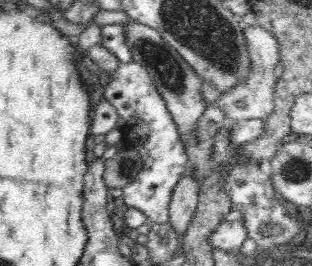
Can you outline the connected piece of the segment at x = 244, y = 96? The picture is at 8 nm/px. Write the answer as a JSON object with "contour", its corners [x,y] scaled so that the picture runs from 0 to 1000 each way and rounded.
{"contour":[[[827,86],[817,98],[795,98],[782,113],[782,139],[788,143],[804,248],[811,248],[804,293],[779,301],[750,335],[715,350],[683,387],[721,414],[728,440],[747,459],[804,444],[833,444],[853,455],[856,440],[878,417],[878,338],[891,297],[875,282],[875,267],[888,233],[897,233],[894,162],[865,117],[849,113]]]}

